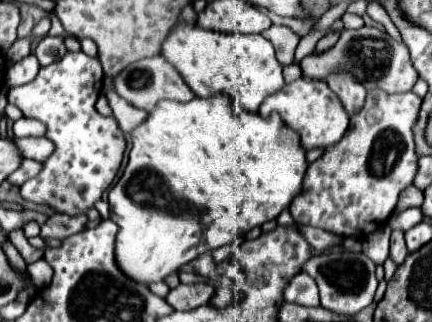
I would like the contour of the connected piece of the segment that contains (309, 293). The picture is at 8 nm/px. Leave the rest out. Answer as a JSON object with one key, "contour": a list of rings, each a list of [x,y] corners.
{"contour":[[[298,273],[290,285],[284,291],[284,299],[288,303],[296,305],[320,305],[318,301],[318,285],[314,285],[314,279],[308,277],[308,273]]]}

